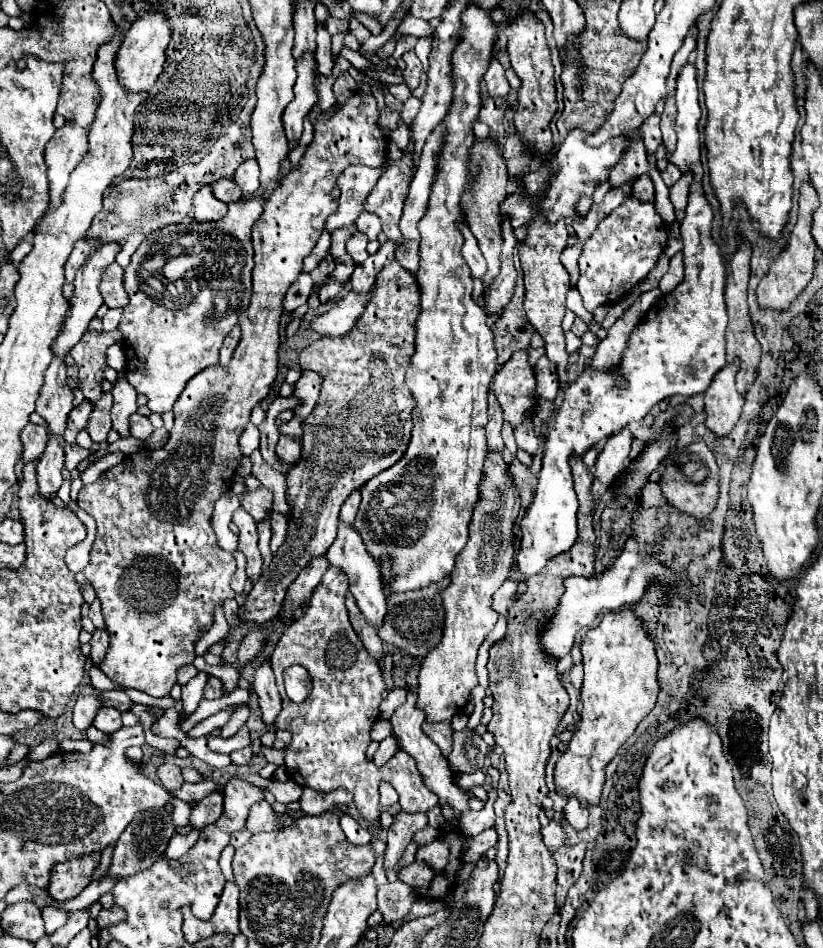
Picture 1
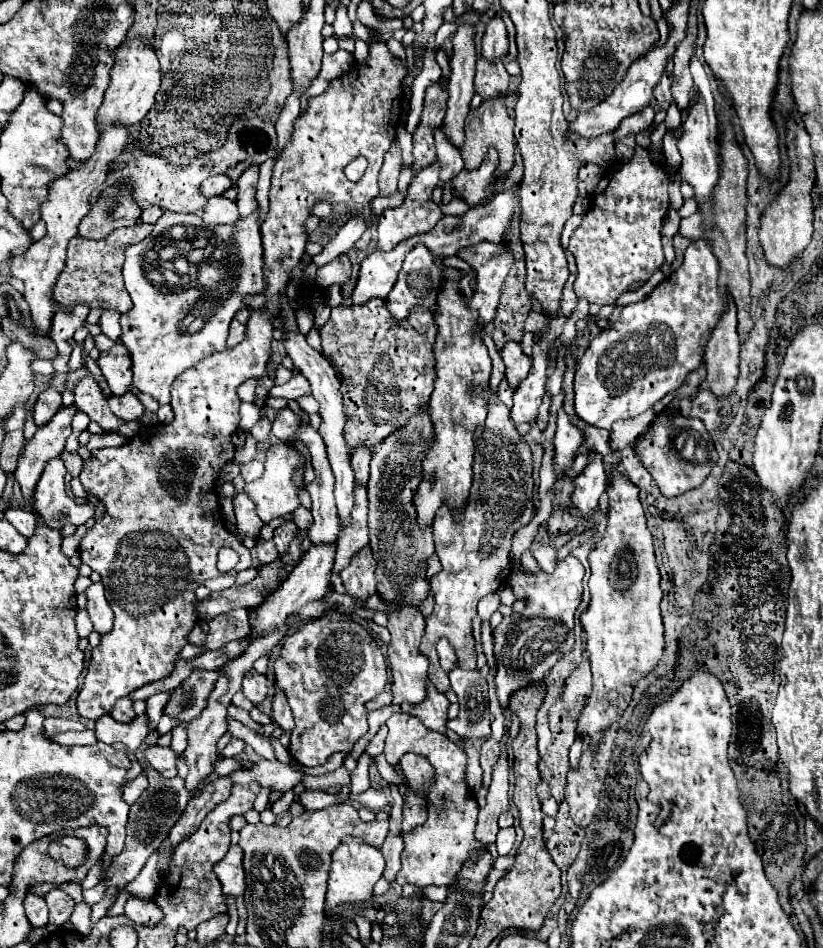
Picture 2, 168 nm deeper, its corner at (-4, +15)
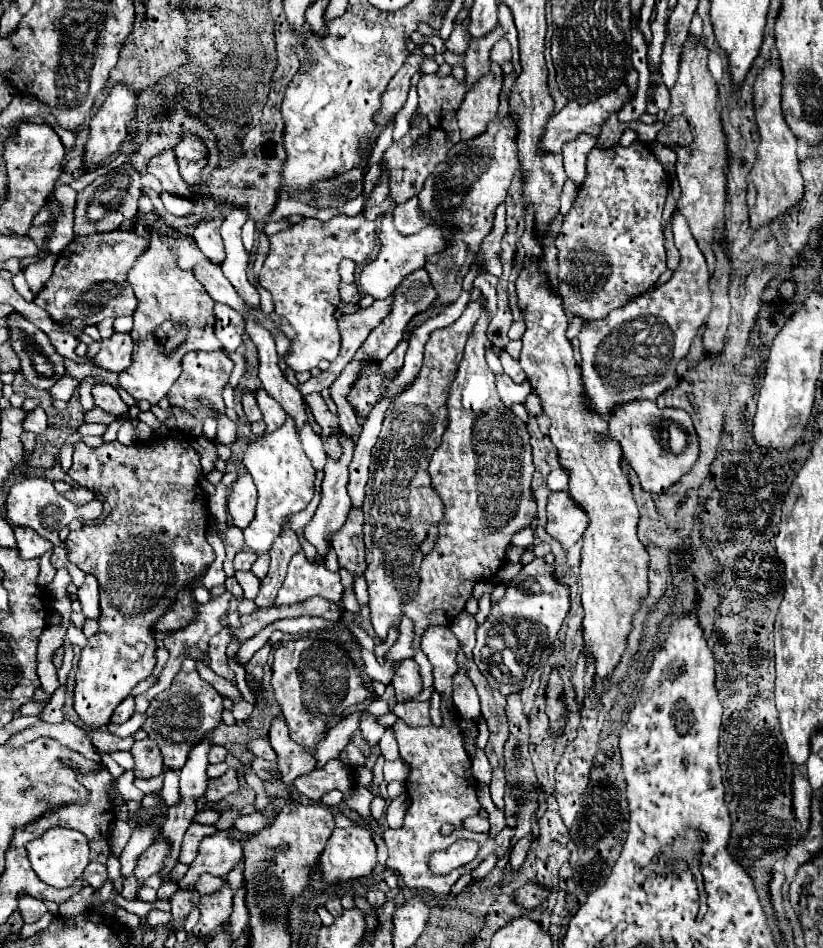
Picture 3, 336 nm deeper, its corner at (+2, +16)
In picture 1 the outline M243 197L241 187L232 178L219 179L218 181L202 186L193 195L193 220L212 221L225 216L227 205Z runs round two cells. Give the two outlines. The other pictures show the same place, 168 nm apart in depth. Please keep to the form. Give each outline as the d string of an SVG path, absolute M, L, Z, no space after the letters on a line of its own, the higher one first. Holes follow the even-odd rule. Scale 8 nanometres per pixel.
M232 178L219 179L212 183L212 190L214 196L217 197L217 199L221 199L221 202L225 202L225 204L240 200L240 198L243 197L241 187L239 187Z
M212 184L202 186L197 193L193 195L193 220L212 221L219 220L225 216L227 205L214 196Z

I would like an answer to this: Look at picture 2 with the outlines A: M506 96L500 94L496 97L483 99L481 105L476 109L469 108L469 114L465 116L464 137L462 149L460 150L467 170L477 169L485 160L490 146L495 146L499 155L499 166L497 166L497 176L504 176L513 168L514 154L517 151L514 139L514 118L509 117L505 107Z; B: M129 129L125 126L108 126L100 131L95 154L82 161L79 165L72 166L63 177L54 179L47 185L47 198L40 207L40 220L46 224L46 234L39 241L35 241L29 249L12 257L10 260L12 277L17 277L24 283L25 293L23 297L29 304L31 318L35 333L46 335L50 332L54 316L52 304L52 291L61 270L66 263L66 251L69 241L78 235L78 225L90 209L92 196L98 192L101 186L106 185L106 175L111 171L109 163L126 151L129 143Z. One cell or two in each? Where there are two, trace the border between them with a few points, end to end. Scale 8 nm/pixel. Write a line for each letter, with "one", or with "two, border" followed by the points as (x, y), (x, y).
A: one
B: one

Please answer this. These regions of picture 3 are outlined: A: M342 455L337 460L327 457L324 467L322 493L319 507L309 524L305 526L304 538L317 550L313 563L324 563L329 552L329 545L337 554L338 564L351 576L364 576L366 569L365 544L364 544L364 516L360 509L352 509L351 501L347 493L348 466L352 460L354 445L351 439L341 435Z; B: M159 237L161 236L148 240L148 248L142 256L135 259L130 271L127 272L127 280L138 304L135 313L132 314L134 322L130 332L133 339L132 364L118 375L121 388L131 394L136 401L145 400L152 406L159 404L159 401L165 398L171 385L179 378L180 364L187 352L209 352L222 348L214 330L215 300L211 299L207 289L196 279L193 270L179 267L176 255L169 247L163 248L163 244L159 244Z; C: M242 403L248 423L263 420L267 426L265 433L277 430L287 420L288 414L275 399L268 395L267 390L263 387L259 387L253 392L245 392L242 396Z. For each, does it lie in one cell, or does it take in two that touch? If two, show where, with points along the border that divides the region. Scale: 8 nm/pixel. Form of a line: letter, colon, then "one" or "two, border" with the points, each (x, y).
A: two, border (351, 508), (347, 512), (342, 526), (332, 536), (330, 542)
B: one
C: two, border (256, 391), (256, 403), (262, 419)

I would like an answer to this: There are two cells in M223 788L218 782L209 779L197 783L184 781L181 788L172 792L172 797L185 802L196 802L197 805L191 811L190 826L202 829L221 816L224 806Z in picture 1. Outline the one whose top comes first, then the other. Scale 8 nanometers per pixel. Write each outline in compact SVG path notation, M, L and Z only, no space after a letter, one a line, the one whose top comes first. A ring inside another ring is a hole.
M203 779L201 782L192 783L184 781L181 788L172 792L174 799L179 799L185 802L200 802L201 799L208 796L208 793L213 791L223 791L224 786L213 780Z
M213 791L208 796L201 799L200 802L192 808L190 816L190 826L194 829L202 829L206 825L217 821L221 816L224 806L224 795L222 791Z

